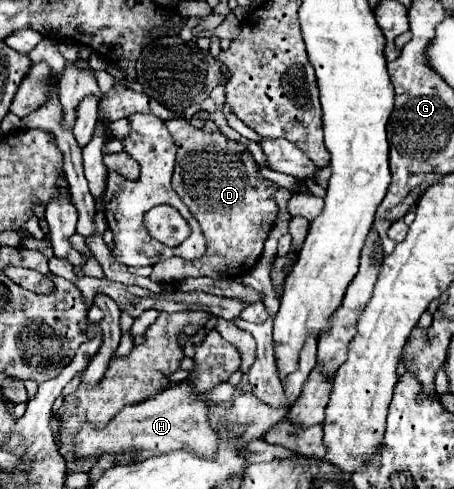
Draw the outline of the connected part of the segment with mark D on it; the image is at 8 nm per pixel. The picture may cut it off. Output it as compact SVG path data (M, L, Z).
M167 120L165 124L177 146L175 168L181 168L173 174L173 188L199 222L207 240L207 252L199 260L183 260L179 256L167 258L153 266L149 278L153 282L171 284L195 276L221 280L243 274L257 264L263 242L275 226L279 212L277 204L271 200L275 186L257 174L255 160L243 144L229 140L223 134L197 130L187 120Z

